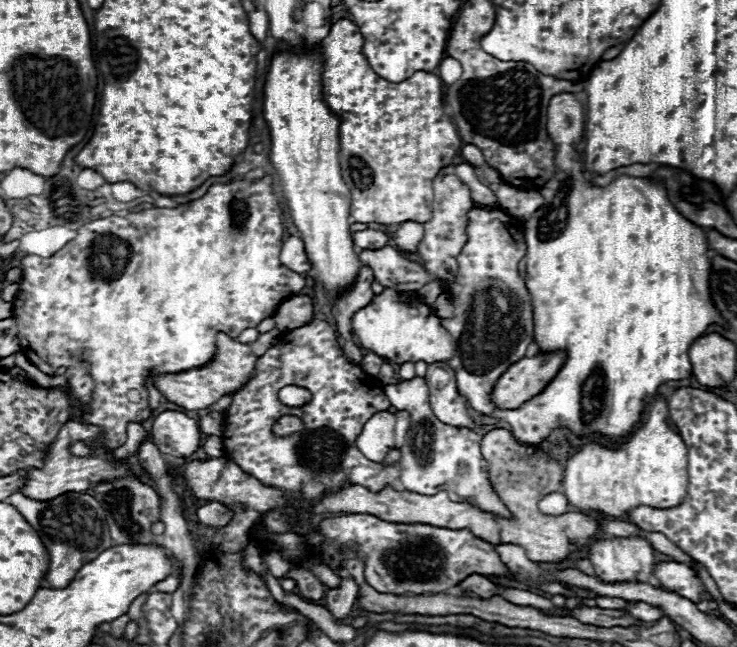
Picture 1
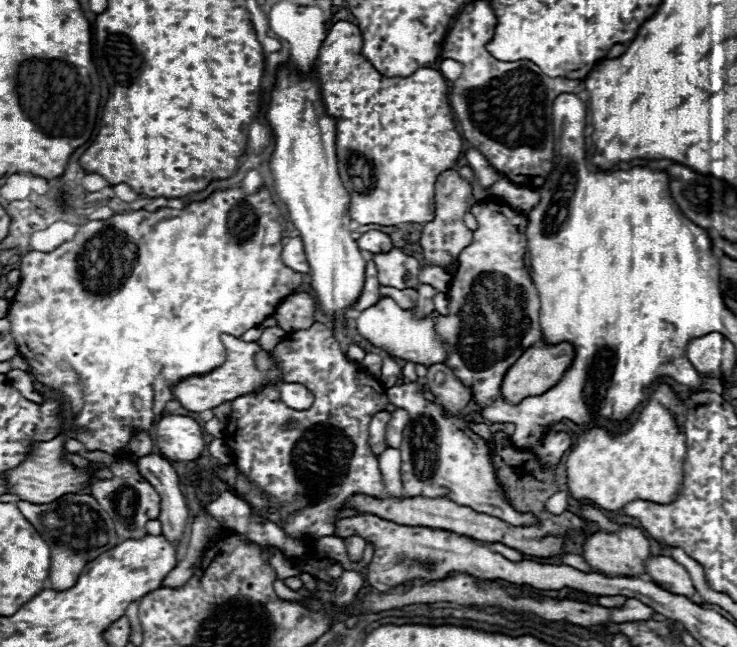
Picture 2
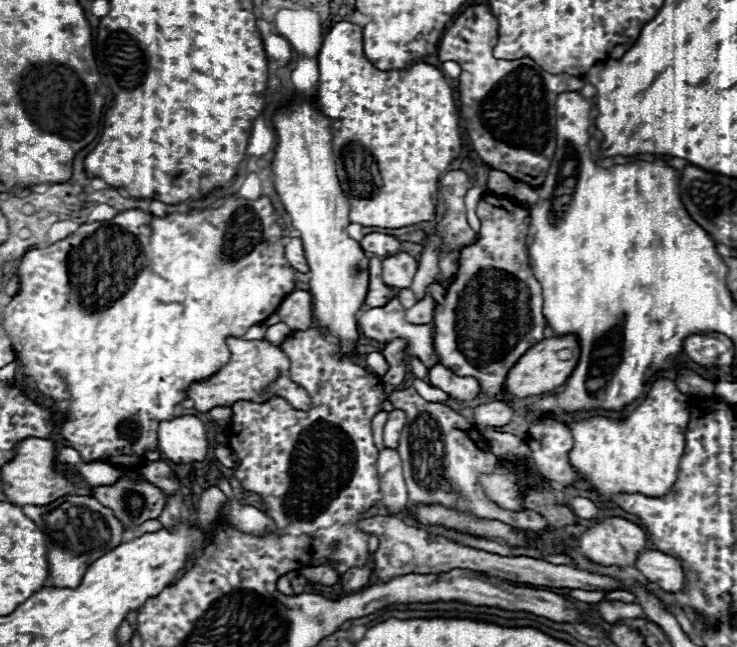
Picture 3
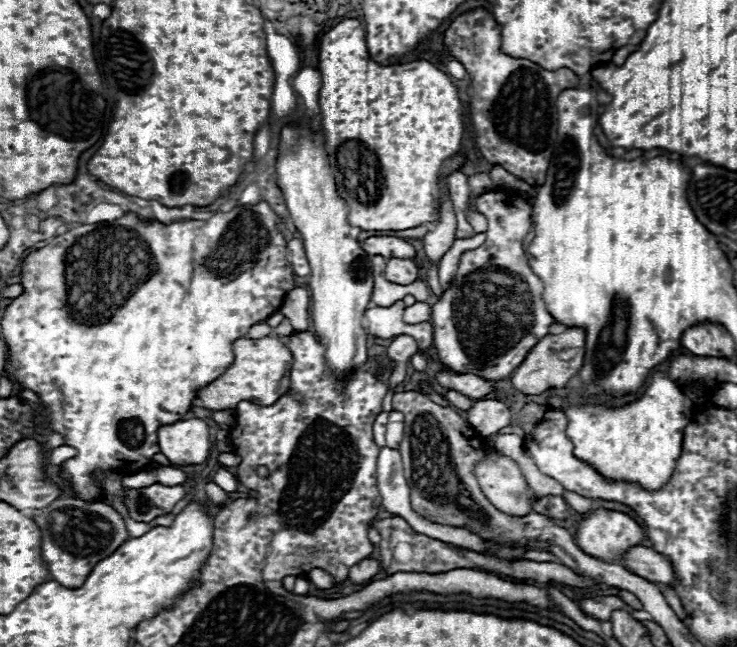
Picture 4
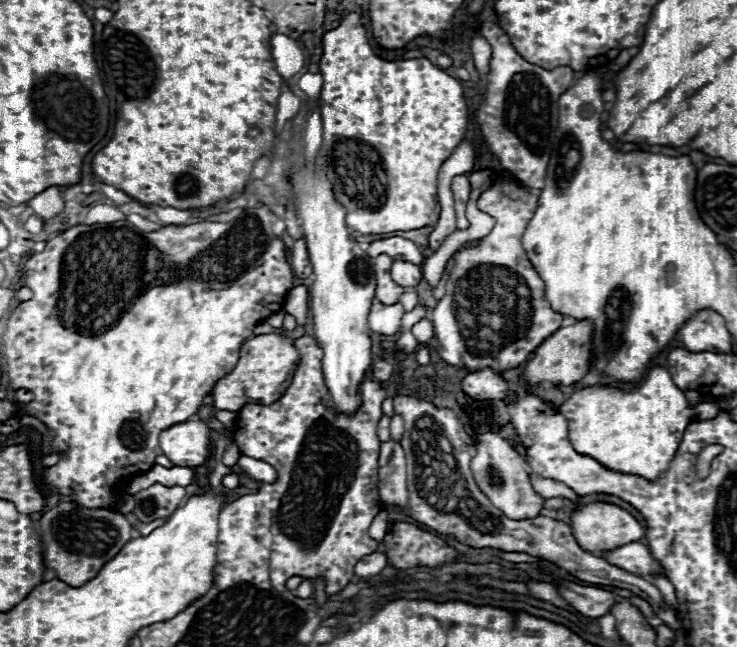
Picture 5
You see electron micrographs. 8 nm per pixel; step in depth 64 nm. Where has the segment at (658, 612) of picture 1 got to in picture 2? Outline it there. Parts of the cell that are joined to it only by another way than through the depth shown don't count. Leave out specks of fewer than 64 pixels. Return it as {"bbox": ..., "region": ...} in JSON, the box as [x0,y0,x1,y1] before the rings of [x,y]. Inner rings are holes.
{"bbox":[612,598,654,622],"region":[[[630,598],[624,606],[612,608],[612,620],[614,622],[624,622],[624,620],[650,620],[654,616],[654,610],[642,604],[636,598]]]}

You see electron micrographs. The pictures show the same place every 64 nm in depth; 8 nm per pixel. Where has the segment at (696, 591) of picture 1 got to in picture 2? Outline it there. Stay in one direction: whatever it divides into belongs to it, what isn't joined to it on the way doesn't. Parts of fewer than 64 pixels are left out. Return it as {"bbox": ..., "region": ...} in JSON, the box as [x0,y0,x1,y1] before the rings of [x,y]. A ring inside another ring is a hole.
{"bbox":[646,556,696,598],"region":[[[652,556],[646,562],[646,574],[664,590],[694,598],[696,588],[692,584],[692,578],[684,566],[680,566],[676,560],[668,556]]]}

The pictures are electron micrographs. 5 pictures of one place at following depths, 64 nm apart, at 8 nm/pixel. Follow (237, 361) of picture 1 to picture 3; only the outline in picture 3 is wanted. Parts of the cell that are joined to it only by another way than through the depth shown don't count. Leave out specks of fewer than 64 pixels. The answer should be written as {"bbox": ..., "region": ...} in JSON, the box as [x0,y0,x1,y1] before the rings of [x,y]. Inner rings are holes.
{"bbox":[188,338,288,412],"region":[[[226,338],[230,348],[230,362],[222,366],[214,376],[202,382],[194,382],[188,386],[188,400],[194,402],[198,412],[208,412],[216,406],[232,406],[236,400],[254,400],[262,402],[268,396],[264,394],[266,386],[278,376],[280,368],[288,364],[288,358],[278,346],[268,344],[266,340],[242,340],[242,338]]]}

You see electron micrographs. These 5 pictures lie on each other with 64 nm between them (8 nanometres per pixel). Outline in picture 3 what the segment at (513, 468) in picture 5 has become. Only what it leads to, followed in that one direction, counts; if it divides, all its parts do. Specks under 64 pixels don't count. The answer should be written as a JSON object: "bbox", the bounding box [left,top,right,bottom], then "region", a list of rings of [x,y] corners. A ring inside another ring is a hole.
{"bbox":[480,464,522,512],"region":[[[496,464],[494,474],[490,476],[480,476],[480,482],[488,494],[488,498],[492,498],[498,506],[506,508],[506,510],[514,510],[520,512],[522,508],[522,496],[516,484],[516,476],[510,474],[506,468],[502,468],[502,464]]]}

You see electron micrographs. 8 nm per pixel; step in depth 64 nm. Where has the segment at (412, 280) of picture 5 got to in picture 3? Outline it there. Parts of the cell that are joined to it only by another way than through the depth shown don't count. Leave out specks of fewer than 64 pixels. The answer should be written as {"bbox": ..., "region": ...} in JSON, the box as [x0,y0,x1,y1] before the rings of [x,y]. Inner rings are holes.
{"bbox":[382,252,418,288],"region":[[[398,252],[382,260],[382,280],[384,284],[394,288],[408,288],[412,284],[416,270],[418,262],[406,252]]]}

